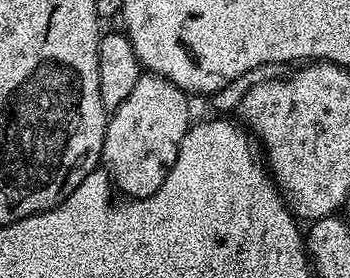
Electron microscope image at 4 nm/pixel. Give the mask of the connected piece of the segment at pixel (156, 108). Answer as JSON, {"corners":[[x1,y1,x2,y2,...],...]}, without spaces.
{"corners":[[143,73,140,80,136,80,136,88,132,88,128,100,117,106,109,115,104,136,104,148,102,149,101,165,110,171,113,185,118,186,126,193,127,199,147,198,164,184,172,164,176,164,176,156,180,152,180,144,192,125,190,119,190,102,185,90,181,90,176,84,162,78,159,74]]}

